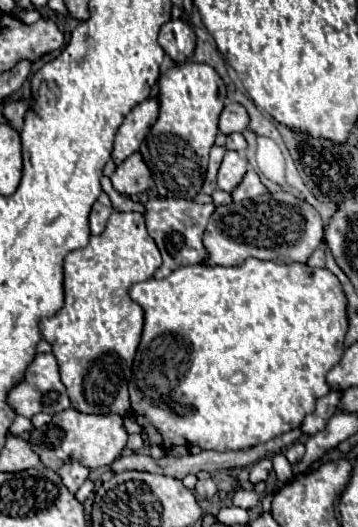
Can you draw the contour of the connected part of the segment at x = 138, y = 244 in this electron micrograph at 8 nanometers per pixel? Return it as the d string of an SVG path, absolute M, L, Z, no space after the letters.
M113 211L107 227L101 235L93 235L83 249L71 251L65 257L65 305L51 317L43 317L39 323L41 335L47 343L53 343L53 355L59 365L61 381L69 393L71 407L79 413L93 415L127 415L129 413L129 393L127 383L131 377L133 357L141 339L143 329L143 309L129 299L127 291L137 281L147 281L153 277L161 263L159 249L155 241L147 235L141 213L117 213Z

